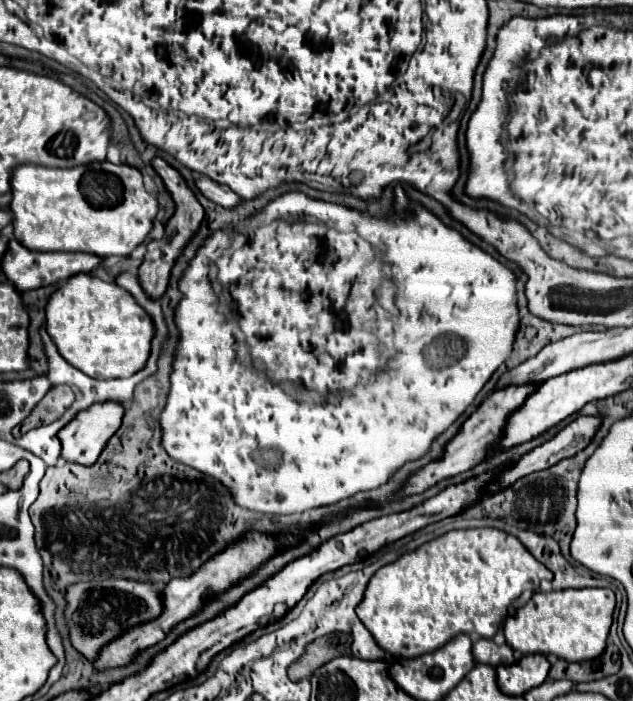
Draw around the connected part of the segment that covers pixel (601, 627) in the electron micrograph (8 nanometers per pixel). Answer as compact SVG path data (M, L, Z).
M582 588L582 590L552 590L552 592L536 592L528 604L516 610L514 616L508 616L504 622L506 644L522 654L556 654L568 662L582 662L600 656L606 648L606 638L612 626L612 612L616 606L614 592L608 588Z

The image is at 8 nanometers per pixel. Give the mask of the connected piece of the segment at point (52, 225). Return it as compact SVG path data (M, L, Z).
M92 162L90 166L76 168L46 168L38 164L20 164L12 176L12 202L14 238L36 252L88 252L94 256L128 256L152 228L158 212L158 200L144 188L142 174L128 164Z

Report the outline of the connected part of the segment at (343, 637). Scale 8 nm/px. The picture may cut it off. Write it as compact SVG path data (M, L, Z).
M342 632L316 638L306 646L306 652L288 666L288 678L290 680L308 678L318 666L322 666L322 662L328 662L338 654L350 654L350 642L352 638Z

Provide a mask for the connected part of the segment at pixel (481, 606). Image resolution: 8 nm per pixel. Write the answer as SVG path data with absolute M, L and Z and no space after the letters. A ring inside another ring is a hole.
M498 528L450 530L412 552L402 554L396 562L382 566L368 582L356 614L370 630L380 648L398 658L416 658L446 644L456 634L478 634L492 638L502 624L508 606L524 592L536 590L540 580L552 580L552 572L540 564L512 534Z

